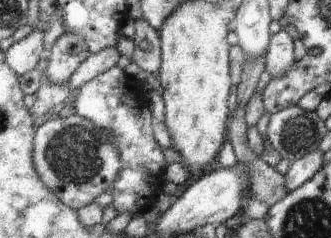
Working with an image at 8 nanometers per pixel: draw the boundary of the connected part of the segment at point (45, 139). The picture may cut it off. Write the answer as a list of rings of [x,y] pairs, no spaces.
[[[79,114],[56,117],[43,123],[37,129],[35,158],[47,186],[67,206],[78,211],[95,203],[105,192],[111,192],[124,169],[122,148],[116,134]]]

